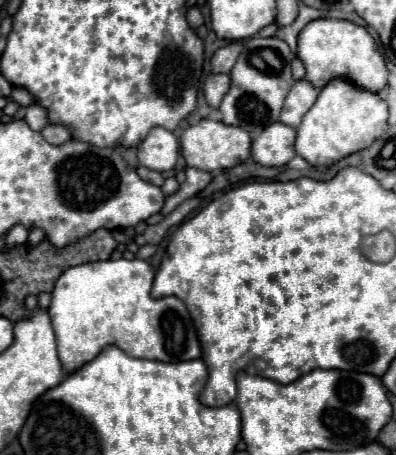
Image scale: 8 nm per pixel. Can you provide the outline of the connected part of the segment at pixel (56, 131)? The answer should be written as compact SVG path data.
M48 124L48 126L44 126L42 136L44 136L50 144L64 144L72 134L70 134L70 130L64 128L64 126L52 126L52 124Z

